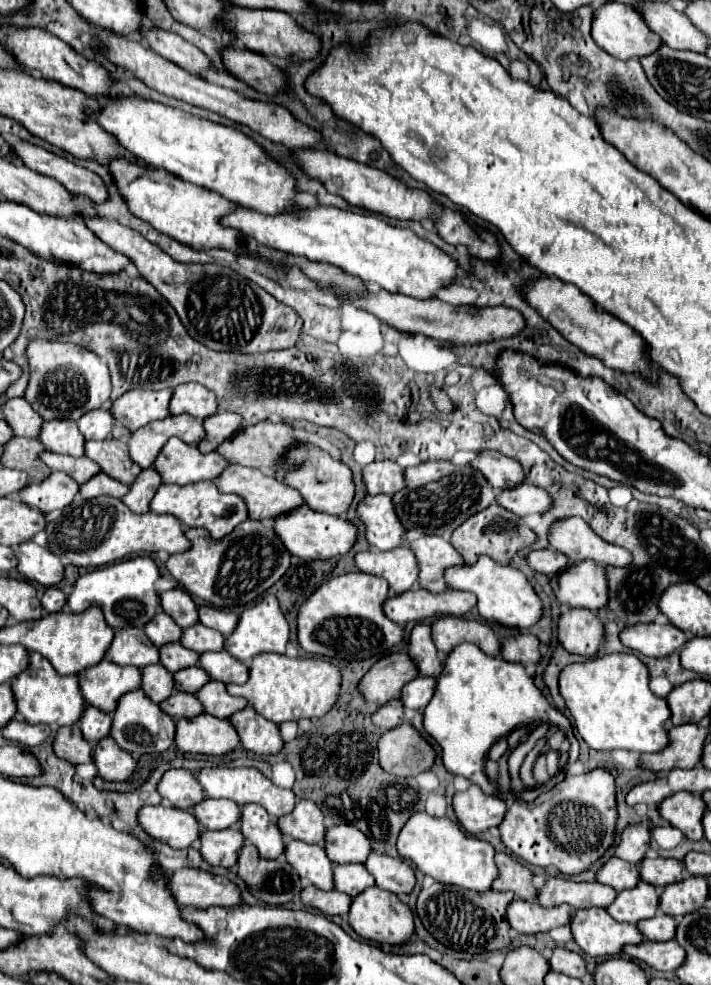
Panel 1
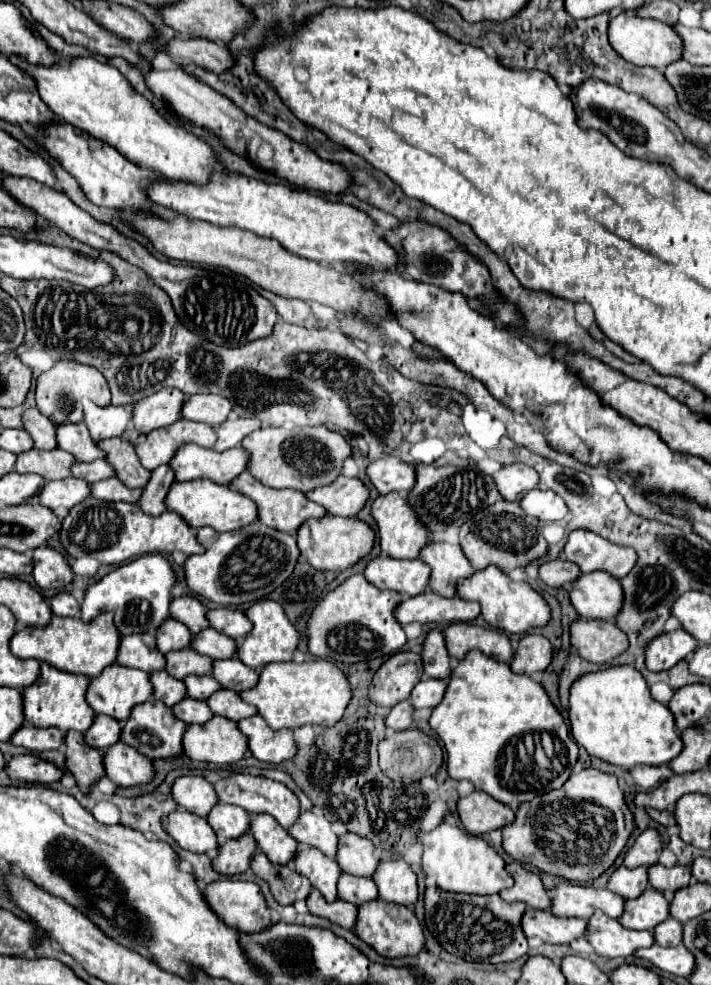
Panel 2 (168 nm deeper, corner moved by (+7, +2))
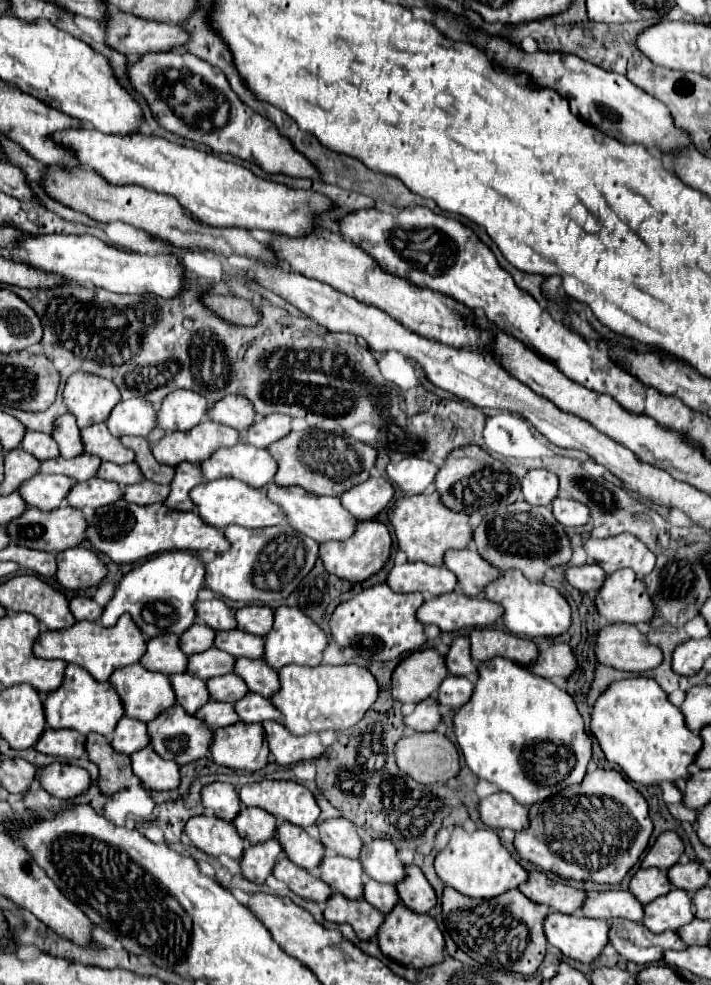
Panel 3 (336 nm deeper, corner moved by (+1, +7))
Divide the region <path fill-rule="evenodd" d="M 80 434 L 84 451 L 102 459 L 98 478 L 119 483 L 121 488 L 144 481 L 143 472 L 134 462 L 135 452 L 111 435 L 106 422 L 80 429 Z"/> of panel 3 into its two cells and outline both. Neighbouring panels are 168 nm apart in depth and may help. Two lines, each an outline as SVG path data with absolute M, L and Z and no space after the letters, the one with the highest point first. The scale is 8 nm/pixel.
M106 422L95 423L80 429L84 443L84 451L100 457L102 462L112 462L118 465L132 463L136 459L135 452L121 444L120 438L109 432Z
M107 461L101 462L98 478L119 483L121 488L144 481L143 472L135 462L123 465Z

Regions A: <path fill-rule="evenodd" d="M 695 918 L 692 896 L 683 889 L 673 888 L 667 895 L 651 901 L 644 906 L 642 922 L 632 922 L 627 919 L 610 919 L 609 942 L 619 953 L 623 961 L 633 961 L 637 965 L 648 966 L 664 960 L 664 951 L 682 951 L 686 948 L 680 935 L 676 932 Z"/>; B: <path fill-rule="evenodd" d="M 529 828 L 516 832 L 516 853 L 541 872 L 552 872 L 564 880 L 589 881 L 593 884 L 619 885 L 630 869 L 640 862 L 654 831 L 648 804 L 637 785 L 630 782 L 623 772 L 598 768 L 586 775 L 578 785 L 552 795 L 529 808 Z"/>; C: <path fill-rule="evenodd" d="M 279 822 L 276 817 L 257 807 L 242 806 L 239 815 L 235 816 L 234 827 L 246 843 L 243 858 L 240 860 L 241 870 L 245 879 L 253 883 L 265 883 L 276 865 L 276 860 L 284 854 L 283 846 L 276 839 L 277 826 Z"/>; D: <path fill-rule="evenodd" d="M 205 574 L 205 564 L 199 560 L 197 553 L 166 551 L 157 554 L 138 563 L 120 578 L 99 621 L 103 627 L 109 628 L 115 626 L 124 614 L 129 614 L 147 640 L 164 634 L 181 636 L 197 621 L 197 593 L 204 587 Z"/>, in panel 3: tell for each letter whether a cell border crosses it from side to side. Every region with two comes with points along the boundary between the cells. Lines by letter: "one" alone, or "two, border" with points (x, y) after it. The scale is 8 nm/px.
A: two, border (642, 921), (653, 932), (657, 933), (668, 929), (675, 932)
B: one
C: two, border (275, 838), (268, 838), (260, 843), (246, 846)
D: one

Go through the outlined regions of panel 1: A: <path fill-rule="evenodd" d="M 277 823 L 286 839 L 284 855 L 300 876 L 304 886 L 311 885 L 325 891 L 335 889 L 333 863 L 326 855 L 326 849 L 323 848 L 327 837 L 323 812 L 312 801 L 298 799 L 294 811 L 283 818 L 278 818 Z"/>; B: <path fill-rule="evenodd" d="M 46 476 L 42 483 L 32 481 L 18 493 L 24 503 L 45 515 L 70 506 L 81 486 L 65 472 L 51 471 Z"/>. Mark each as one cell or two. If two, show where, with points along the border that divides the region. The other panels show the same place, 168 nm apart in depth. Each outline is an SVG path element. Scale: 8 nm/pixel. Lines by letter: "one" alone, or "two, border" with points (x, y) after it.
A: two, border (286, 840), (289, 838), (301, 839), (308, 843), (322, 845)
B: one

